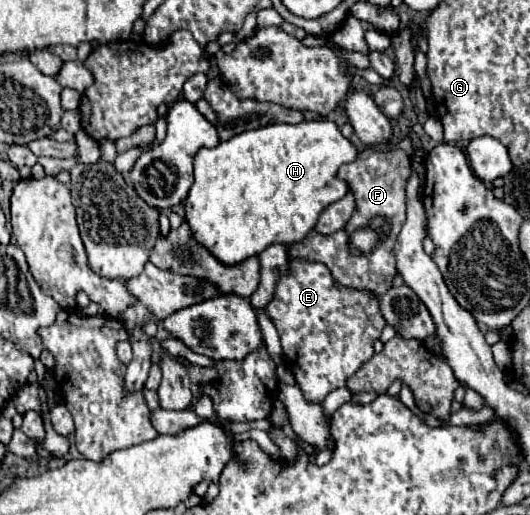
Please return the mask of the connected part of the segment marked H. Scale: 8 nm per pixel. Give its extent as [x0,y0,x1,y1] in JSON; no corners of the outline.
[185,120,357,264]

